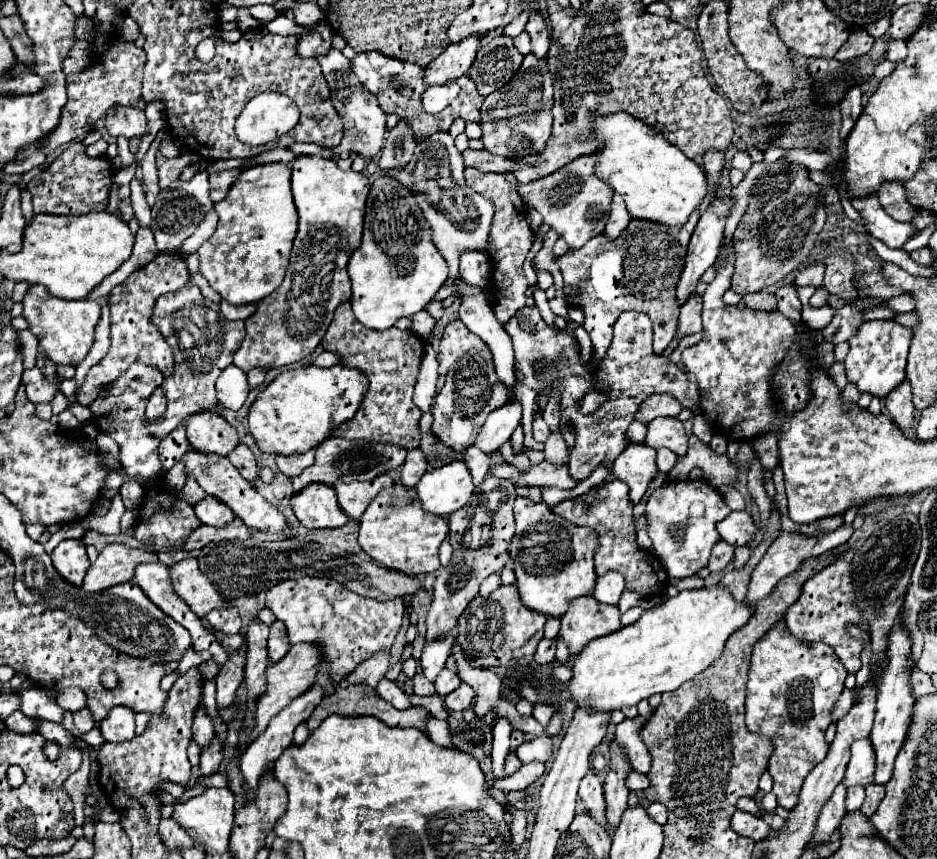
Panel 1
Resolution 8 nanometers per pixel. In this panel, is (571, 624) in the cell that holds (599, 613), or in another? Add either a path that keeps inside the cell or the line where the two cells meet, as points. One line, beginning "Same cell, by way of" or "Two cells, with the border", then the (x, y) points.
Same cell, by way of (586, 620)

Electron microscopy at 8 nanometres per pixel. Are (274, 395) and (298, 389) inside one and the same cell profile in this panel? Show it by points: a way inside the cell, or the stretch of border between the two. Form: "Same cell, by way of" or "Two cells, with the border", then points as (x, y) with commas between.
Same cell, by way of (285, 391)

